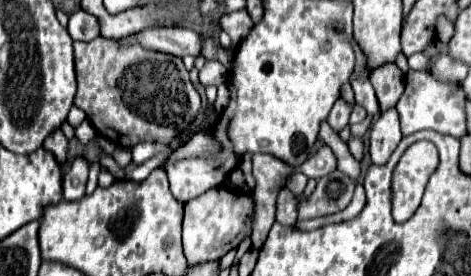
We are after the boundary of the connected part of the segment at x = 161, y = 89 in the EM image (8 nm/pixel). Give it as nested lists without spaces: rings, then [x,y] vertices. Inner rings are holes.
[[[105,38],[75,42],[75,72],[79,84],[75,106],[87,114],[97,134],[107,134],[117,146],[133,148],[139,142],[169,144],[195,120],[201,108],[201,98],[181,58],[145,50],[139,44],[121,46]]]

